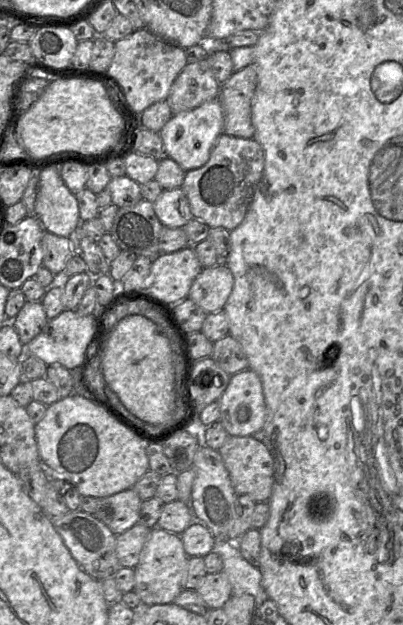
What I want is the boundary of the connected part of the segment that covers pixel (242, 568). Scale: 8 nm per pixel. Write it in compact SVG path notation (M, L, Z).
M216 540L212 551L221 557L222 571L227 575L234 595L252 595L256 607L268 599L262 585L261 571L244 559L235 542Z

